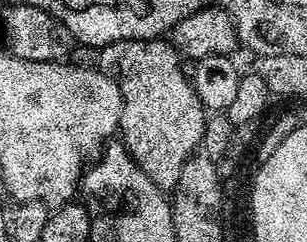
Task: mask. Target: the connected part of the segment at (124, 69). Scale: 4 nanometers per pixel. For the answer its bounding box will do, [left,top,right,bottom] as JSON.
[99,39,206,190]

